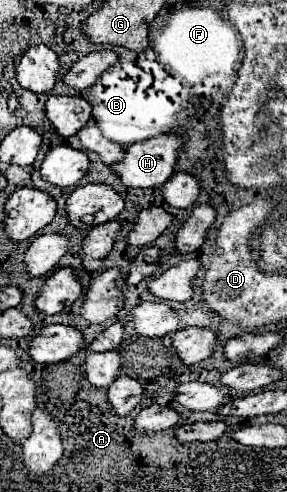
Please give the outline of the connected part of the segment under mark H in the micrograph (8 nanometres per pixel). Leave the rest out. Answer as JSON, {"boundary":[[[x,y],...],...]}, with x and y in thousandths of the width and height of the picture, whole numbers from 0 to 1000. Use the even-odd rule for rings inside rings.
{"boundary":[[[564,274],[564,278],[495,287],[495,291],[467,291],[439,299],[432,323],[411,331],[390,331],[383,343],[418,360],[432,380],[557,380],[606,352],[613,311],[627,295],[634,295],[634,283],[620,274]]]}

